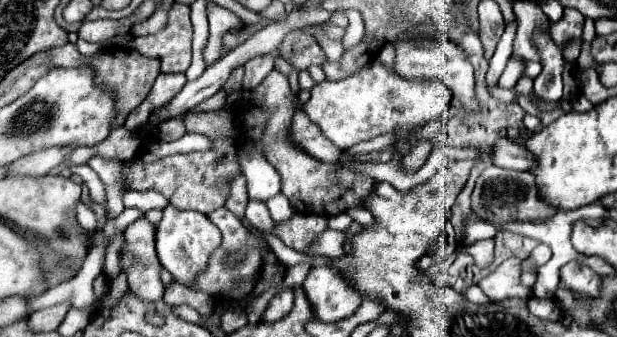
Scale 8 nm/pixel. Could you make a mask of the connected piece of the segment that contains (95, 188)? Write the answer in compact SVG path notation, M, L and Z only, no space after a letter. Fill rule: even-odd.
M88 165L72 167L72 171L84 179L84 183L86 183L88 189L90 189L90 197L92 197L96 203L102 203L102 205L104 205L104 203L106 203L106 195L104 195L104 185L102 185L100 177L98 177Z

